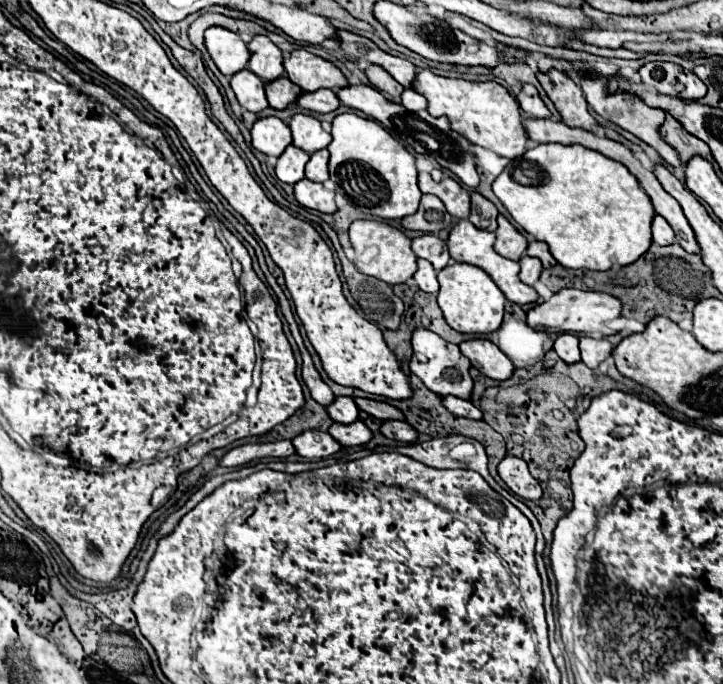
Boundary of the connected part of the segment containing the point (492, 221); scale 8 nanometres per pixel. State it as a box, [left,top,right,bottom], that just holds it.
[470,191,498,231]

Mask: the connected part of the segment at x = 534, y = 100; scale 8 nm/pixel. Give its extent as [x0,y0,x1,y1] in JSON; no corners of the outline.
[516,85,552,119]

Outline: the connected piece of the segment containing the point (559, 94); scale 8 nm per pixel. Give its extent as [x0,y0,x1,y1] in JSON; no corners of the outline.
[538,69,594,131]

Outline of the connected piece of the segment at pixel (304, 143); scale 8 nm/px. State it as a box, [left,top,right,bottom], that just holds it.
[290,113,330,153]

